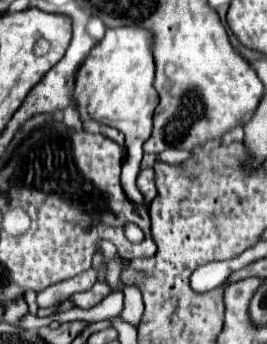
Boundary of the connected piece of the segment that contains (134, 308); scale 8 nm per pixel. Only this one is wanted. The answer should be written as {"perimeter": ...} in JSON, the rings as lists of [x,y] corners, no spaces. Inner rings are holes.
{"perimeter":[[[127,286],[127,288],[123,288],[123,294],[125,294],[125,308],[121,312],[121,318],[131,322],[133,326],[137,326],[141,320],[141,314],[143,314],[141,290],[137,286]]]}

